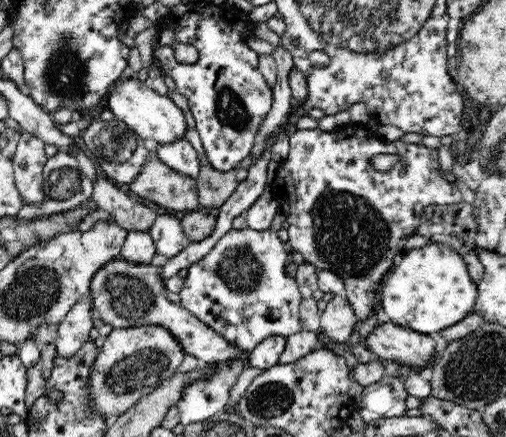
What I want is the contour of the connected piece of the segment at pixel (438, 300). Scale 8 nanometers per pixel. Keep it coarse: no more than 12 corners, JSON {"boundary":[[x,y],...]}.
{"boundary":[[461,251],[399,254],[382,317],[429,336],[458,324],[478,295]]}

